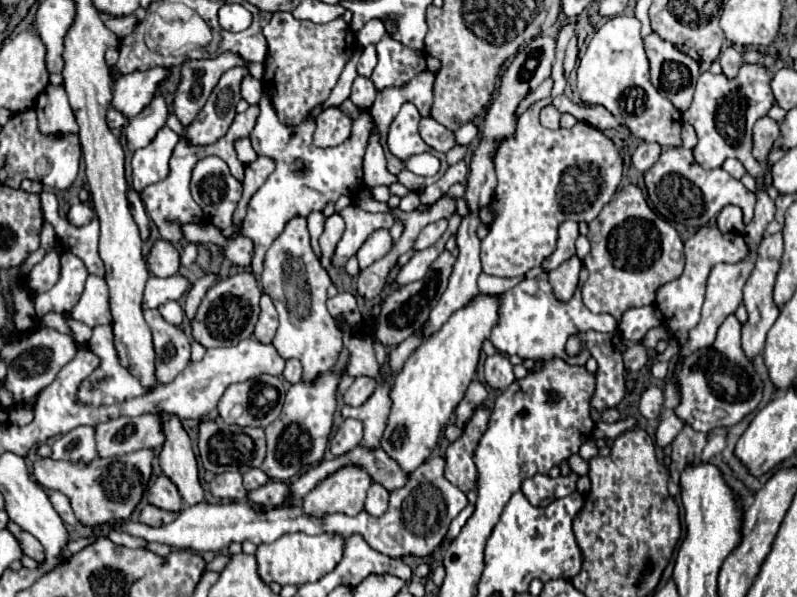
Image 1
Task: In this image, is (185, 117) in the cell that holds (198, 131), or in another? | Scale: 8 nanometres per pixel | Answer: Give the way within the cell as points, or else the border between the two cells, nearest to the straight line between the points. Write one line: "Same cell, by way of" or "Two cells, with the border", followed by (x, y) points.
Two cells, with the border (185, 126), (190, 126), (197, 119), (199, 112), (207, 103), (207, 100), (209, 99), (209, 96), (211, 95), (213, 88)

